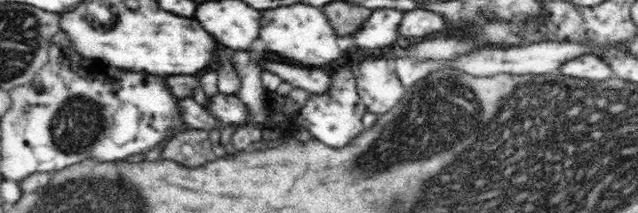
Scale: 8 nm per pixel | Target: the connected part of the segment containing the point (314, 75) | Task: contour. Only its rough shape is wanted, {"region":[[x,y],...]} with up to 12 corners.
{"region":[[261,62],[263,70],[281,76],[310,94],[327,94],[331,76],[319,68],[289,62]]}

